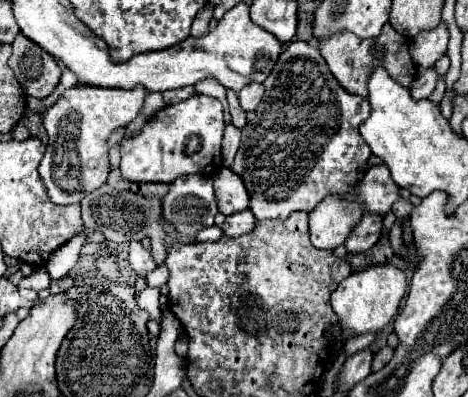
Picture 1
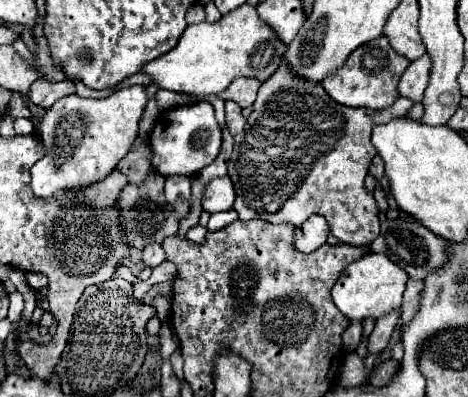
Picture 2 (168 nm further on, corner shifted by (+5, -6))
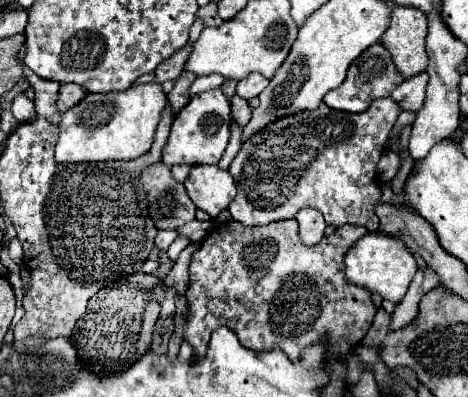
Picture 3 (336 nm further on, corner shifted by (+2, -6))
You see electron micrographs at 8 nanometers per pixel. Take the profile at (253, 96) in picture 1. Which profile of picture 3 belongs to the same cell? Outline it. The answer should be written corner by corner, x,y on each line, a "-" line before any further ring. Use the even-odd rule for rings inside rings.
250,73
242,81
238,81
236,93
248,101
252,97
258,97
266,89
266,85
268,85
268,79
264,79
260,73

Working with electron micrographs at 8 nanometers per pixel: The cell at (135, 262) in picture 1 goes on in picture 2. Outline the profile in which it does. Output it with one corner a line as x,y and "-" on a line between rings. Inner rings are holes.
151,243
149,247
143,249
143,261
145,265
159,265
165,261
165,251
159,243

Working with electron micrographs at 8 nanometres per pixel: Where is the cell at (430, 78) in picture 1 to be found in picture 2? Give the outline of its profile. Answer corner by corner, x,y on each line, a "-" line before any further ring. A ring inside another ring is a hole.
283,61
281,67
261,85
253,113
247,117
247,125
235,135
235,147
229,159
229,177
235,185
235,203
239,219
263,219
269,223
291,223
299,225
313,213
327,219
329,231
343,243
367,245
379,235
379,209
371,191
365,189
363,181
369,173
371,159
377,149
371,143
371,131
375,125
389,123
391,119
403,117
413,107
411,99
399,97
393,105
383,111
353,109
335,103
321,83
309,83
293,75

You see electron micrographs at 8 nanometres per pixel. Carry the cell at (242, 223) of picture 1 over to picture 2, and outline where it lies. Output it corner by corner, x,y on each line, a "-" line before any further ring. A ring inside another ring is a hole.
233,209
231,211
223,211
223,213
215,213
215,215
211,215
211,219
207,223
207,229
209,231
219,231
221,227
233,223
235,219
239,219
239,217
237,217
237,213
233,213

